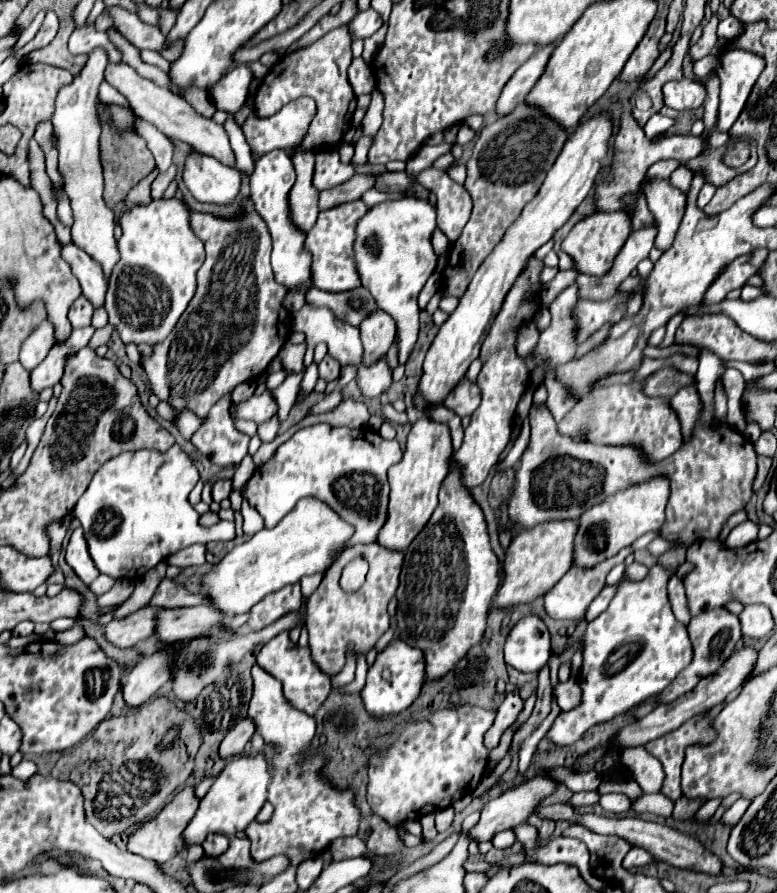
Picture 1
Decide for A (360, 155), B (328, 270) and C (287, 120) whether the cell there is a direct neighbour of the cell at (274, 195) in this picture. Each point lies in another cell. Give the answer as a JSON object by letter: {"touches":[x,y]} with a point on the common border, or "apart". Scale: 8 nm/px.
{"A":"apart","B":{"touches":[311,260]},"C":{"touches":[267,152]}}

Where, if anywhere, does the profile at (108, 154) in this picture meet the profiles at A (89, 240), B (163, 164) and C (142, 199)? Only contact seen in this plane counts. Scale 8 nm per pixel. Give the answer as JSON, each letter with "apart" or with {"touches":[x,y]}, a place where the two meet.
{"A":{"touches":[101,165]},"B":{"touches":[147,147]},"C":{"touches":[138,183]}}

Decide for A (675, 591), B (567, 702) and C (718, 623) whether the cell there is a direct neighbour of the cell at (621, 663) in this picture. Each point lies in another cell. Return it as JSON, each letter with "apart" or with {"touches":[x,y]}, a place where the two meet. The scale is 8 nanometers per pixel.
{"A":{"touches":[670,604]},"B":{"touches":[579,699]},"C":{"touches":[684,667]}}

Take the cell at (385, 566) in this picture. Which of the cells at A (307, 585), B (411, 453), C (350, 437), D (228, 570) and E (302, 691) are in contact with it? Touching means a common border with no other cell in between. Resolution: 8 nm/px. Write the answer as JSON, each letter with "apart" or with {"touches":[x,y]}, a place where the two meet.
{"A":{"touches":[317,586]},"B":{"touches":[389,549]},"C":{"touches":[362,543]},"D":{"touches":[334,560]},"E":{"touches":[317,664]}}

